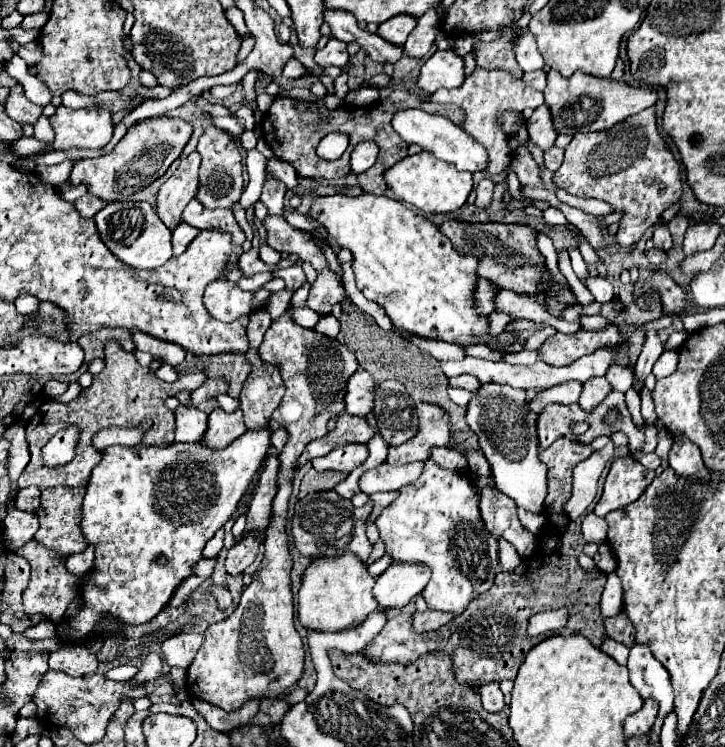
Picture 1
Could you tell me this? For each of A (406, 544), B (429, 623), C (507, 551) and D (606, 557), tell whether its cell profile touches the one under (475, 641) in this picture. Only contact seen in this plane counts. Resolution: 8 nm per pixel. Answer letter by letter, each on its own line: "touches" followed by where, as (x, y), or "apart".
A: touches (479, 594)
B: touches (430, 630)
C: touches (512, 569)
D: touches (601, 570)

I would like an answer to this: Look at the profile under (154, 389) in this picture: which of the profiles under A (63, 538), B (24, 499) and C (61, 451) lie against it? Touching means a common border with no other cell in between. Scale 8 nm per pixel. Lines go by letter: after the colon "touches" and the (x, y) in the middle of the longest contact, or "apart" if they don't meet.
A: touches (63, 485)
B: touches (30, 486)
C: touches (53, 437)

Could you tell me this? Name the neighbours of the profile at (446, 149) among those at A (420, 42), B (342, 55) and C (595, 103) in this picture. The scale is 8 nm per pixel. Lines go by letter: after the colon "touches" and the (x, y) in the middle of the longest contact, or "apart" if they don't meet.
A: apart
B: apart
C: apart

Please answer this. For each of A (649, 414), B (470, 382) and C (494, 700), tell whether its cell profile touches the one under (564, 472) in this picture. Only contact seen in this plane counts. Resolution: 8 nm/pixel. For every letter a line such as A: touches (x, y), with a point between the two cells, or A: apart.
A: apart
B: apart
C: apart

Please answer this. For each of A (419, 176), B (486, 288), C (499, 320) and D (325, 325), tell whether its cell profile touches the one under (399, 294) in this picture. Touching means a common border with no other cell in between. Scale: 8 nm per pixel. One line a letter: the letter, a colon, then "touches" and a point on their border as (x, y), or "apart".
A: touches (412, 206)
B: touches (475, 300)
C: touches (489, 328)
D: apart

